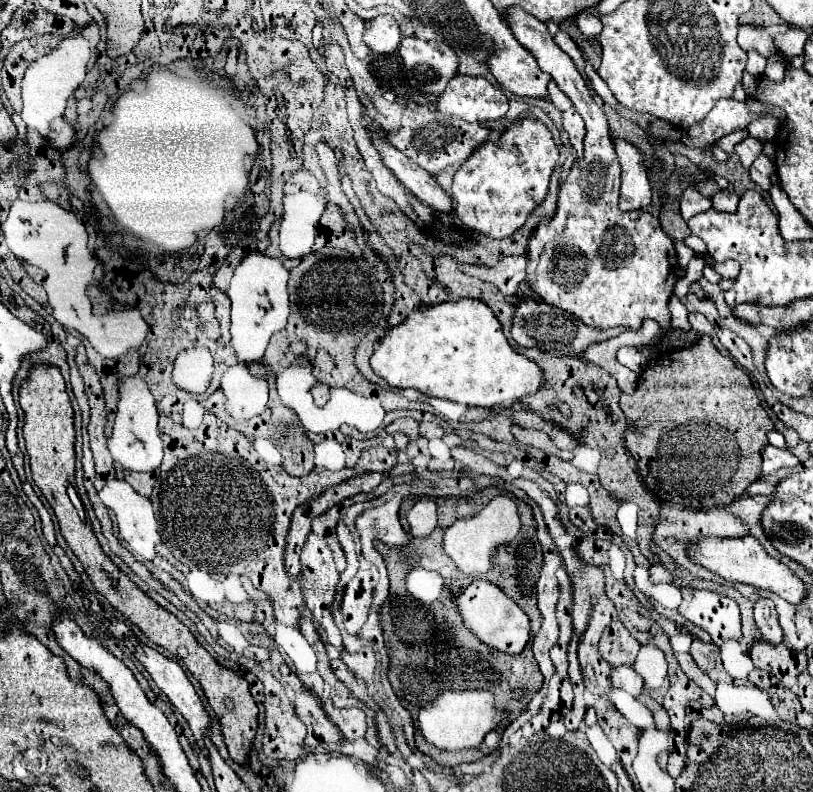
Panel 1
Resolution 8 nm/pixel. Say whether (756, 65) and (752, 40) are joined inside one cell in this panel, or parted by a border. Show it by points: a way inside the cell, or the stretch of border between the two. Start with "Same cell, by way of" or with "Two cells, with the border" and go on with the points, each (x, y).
Two cells, with the border (747, 53), (748, 51), (758, 51), (758, 53), (760, 53), (763, 57), (766, 57), (767, 59)

